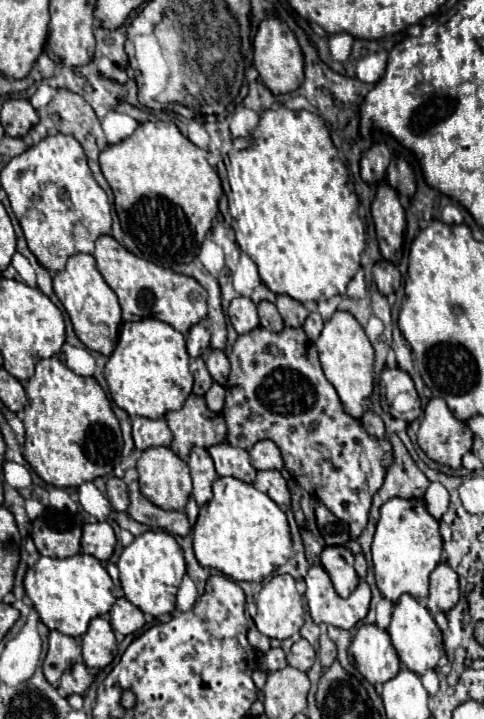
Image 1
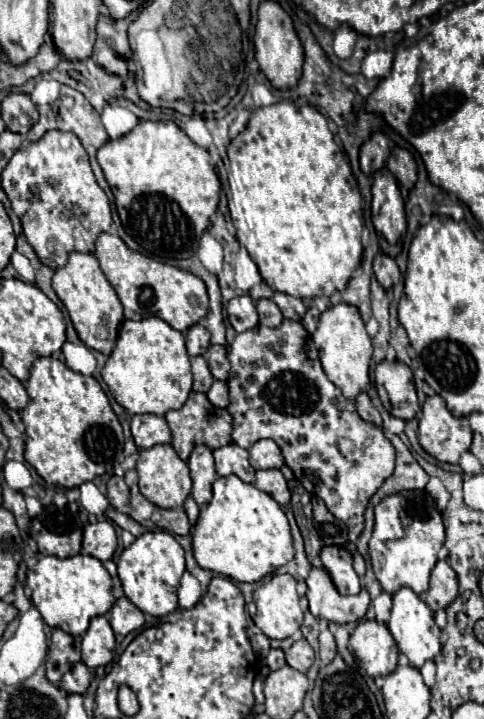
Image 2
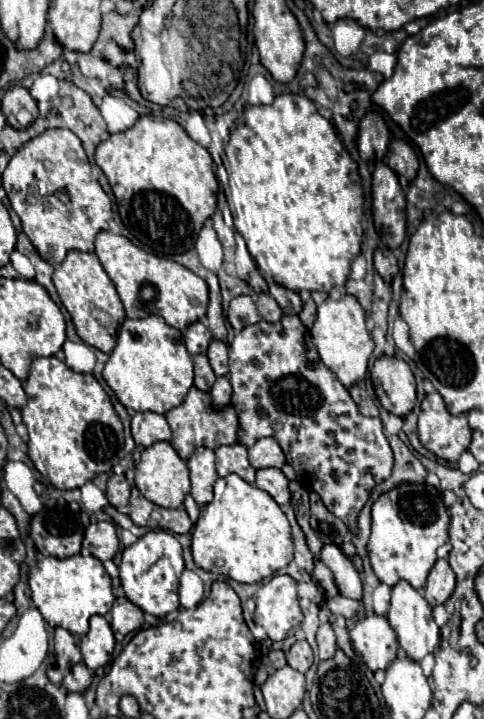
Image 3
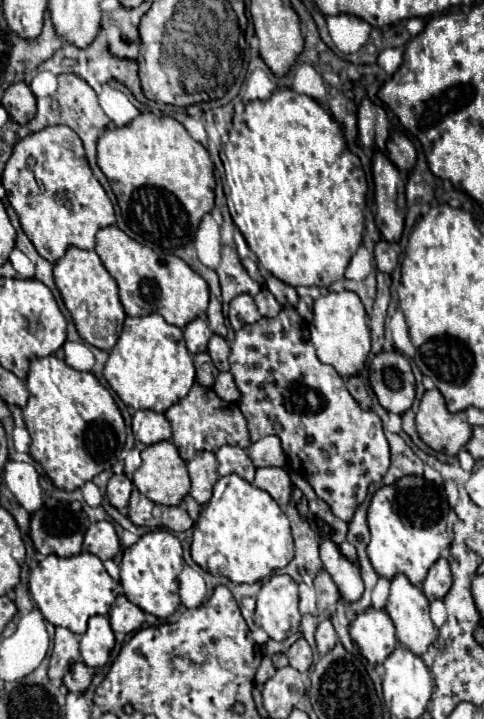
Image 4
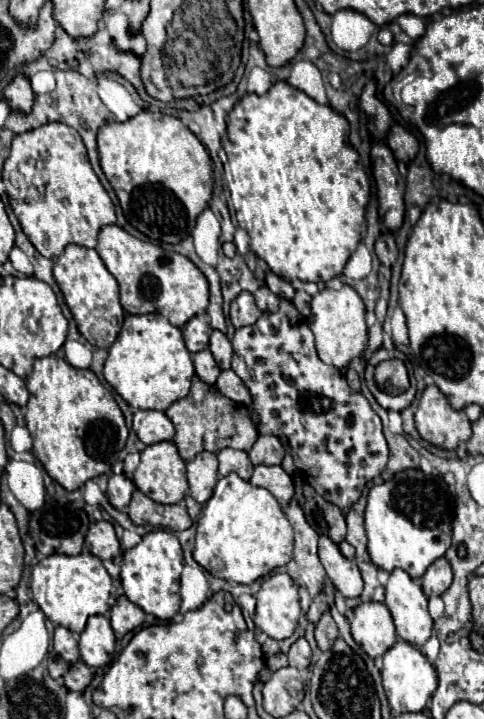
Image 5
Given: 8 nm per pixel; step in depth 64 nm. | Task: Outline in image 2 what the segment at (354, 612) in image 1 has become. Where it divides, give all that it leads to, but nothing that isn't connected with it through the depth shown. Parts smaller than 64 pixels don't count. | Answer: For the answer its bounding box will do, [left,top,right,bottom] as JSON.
[306,568,370,624]

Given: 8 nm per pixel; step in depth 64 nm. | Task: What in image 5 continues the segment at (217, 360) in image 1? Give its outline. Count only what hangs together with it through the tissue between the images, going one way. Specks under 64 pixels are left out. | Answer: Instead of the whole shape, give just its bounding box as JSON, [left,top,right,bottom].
[210,332,232,370]

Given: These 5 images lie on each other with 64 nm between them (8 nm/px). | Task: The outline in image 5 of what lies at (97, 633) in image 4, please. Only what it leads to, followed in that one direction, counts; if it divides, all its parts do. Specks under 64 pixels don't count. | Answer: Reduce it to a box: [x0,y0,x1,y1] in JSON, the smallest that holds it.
[80,616,116,668]

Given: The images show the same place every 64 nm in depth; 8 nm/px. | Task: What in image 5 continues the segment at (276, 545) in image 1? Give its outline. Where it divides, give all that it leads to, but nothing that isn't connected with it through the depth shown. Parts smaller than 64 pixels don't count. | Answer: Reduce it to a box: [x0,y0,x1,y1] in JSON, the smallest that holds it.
[194,474,294,584]

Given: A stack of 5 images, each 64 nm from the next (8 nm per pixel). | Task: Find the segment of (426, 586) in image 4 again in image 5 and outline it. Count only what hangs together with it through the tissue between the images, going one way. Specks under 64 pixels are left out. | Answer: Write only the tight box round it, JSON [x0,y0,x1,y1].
[420,558,452,598]

